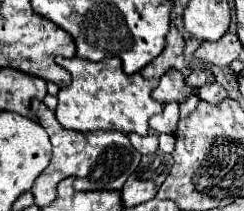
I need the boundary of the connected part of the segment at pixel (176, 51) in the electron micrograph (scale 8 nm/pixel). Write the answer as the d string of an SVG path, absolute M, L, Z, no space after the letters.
M173 25L169 35L165 37L167 45L165 45L165 51L161 51L161 55L157 55L157 59L153 59L153 63L145 65L141 69L141 75L145 79L151 79L151 77L161 77L165 75L165 71L169 69L177 69L177 71L185 71L185 63L183 63L183 47L185 47L185 39L181 35L181 31Z

